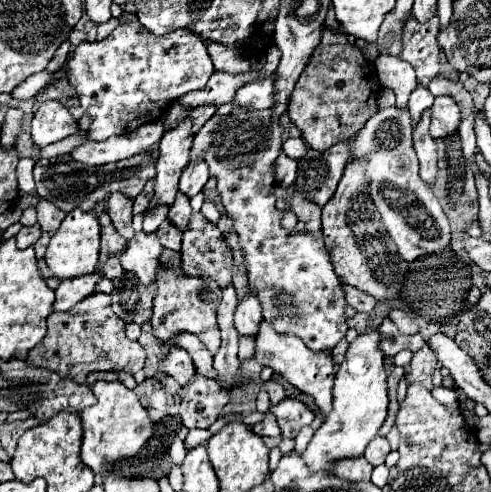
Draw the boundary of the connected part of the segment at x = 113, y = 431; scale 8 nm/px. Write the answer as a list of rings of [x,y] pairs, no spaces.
[[[96,382],[92,388],[98,402],[80,412],[84,426],[82,440],[82,462],[96,474],[106,474],[116,462],[128,460],[140,452],[148,438],[154,434],[154,422],[150,420],[146,408],[140,404],[138,396],[128,390],[122,382]]]

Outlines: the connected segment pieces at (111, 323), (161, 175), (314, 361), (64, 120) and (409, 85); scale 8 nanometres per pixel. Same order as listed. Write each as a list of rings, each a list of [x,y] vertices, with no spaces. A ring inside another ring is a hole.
[[[92,294],[78,302],[72,310],[52,312],[48,316],[46,338],[30,350],[26,362],[38,368],[50,368],[60,376],[70,376],[78,384],[86,384],[90,372],[130,372],[142,370],[146,352],[138,342],[126,338],[126,324],[112,312],[108,294]]]
[[[186,118],[178,128],[166,132],[160,140],[160,158],[156,162],[156,192],[150,200],[148,210],[158,206],[174,204],[174,196],[178,192],[178,180],[182,168],[190,162],[190,146],[192,146],[192,122]]]
[[[270,322],[260,324],[260,334],[256,338],[256,360],[262,366],[270,366],[276,374],[284,376],[294,388],[314,398],[320,412],[328,414],[332,410],[332,386],[336,376],[336,366],[332,366],[332,356],[328,352],[312,352],[296,336],[280,336],[274,332]]]
[[[44,102],[32,120],[32,140],[38,148],[44,148],[74,134],[78,128],[78,120],[60,102]]]
[[[378,56],[376,58],[376,76],[382,86],[394,90],[396,106],[406,110],[408,98],[410,98],[412,90],[416,90],[416,86],[418,86],[414,68],[408,62],[404,62],[402,58]]]

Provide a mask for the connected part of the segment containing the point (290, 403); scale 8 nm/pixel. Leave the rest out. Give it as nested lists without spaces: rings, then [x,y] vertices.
[[[286,398],[280,404],[272,406],[270,410],[276,414],[282,436],[286,438],[296,438],[300,428],[310,426],[314,420],[314,412],[308,410],[300,400],[294,400],[294,398]]]

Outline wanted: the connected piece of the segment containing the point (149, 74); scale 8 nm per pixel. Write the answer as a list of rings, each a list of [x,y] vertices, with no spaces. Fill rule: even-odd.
[[[138,22],[118,26],[102,42],[82,42],[74,50],[74,56],[70,56],[68,68],[66,68],[66,76],[70,84],[76,88],[82,108],[94,118],[88,130],[90,140],[106,140],[110,136],[128,134],[140,128],[142,124],[158,120],[166,106],[170,106],[174,100],[178,100],[186,92],[204,88],[212,74],[214,74],[214,66],[212,66],[210,54],[206,46],[202,44],[202,40],[194,38],[192,32],[174,30],[164,36],[154,36],[146,30],[138,32]]]

